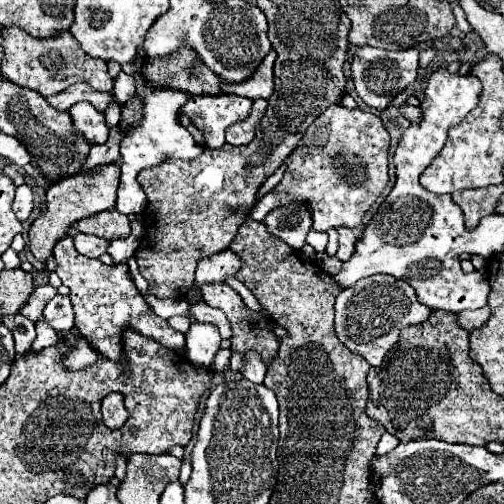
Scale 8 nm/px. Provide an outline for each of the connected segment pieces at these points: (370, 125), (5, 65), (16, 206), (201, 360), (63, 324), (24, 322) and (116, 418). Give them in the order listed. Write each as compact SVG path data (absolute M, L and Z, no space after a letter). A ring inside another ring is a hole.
M329 105L329 109L305 131L291 155L283 179L253 205L249 217L263 221L263 217L277 207L305 201L315 231L327 231L329 227L359 227L365 211L375 203L389 181L387 161L389 133L377 115L361 109L345 109L343 105Z
M11 25L11 27L3 27L3 49L5 49L5 57L1 59L1 75L21 87L29 87L37 93L41 93L43 97L49 95L57 95L63 89L75 85L75 83L87 83L91 85L95 91L111 91L113 89L113 79L107 73L107 65L103 59L93 59L89 55L85 55L85 51L77 45L77 41L73 39L73 35L69 35L67 31L55 33L53 37L41 41L31 37L29 33L25 33L23 29Z
M21 185L17 187L17 195L13 201L13 211L19 219L27 219L31 215L33 209L33 191L29 185Z
M191 323L189 331L185 333L185 345L187 345L187 359L195 367L211 367L215 353L219 351L221 337L219 329L209 323Z
M55 295L45 311L43 311L47 323L55 329L55 331L69 331L73 327L73 307L71 307L71 301L69 297L63 297L63 295Z
M17 313L15 315L13 337L15 337L15 351L17 351L17 355L25 355L31 349L31 343L35 339L35 325L33 325L33 321L29 321L21 313Z
M121 393L107 395L102 400L102 417L109 429L121 428L128 418L128 412L124 406L124 397Z

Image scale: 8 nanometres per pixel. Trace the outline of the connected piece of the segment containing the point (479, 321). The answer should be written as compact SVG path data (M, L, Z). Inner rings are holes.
M481 307L481 309L475 309L475 311L461 311L459 313L459 325L467 331L473 331L477 327L481 327L485 323L485 319L489 317L489 307Z

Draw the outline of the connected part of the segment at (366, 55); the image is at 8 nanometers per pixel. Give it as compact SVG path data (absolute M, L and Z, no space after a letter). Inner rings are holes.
M359 47L351 61L351 77L355 83L357 95L375 109L385 109L391 99L401 93L407 85L411 85L417 77L419 69L419 49L401 49L401 51L385 51L377 47Z

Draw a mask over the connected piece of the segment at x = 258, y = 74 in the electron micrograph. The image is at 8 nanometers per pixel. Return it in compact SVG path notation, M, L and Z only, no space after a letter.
M271 51L261 61L261 65L253 73L253 77L249 77L249 81L243 81L241 85L229 85L227 81L221 81L221 91L249 97L253 101L271 97L271 93L273 93L273 61L275 61L275 51Z

